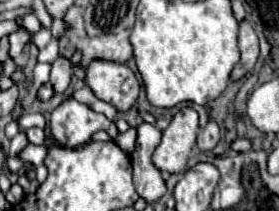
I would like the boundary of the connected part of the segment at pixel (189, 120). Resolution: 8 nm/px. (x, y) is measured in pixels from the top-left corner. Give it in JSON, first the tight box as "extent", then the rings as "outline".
{"extent":[152,107,198,173],"outline":[[[190,107],[178,111],[170,125],[162,131],[162,141],[152,155],[152,163],[164,173],[180,173],[186,169],[192,147],[196,145],[198,113]]]}

